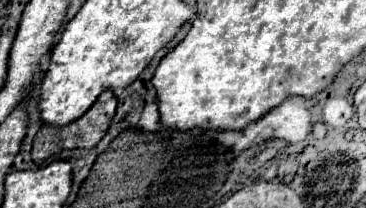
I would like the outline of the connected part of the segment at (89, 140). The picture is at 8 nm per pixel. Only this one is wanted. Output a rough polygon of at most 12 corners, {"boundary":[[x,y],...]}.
{"boundary":[[105,90],[67,126],[43,124],[33,162],[61,148],[93,148],[107,132],[117,98]]}

